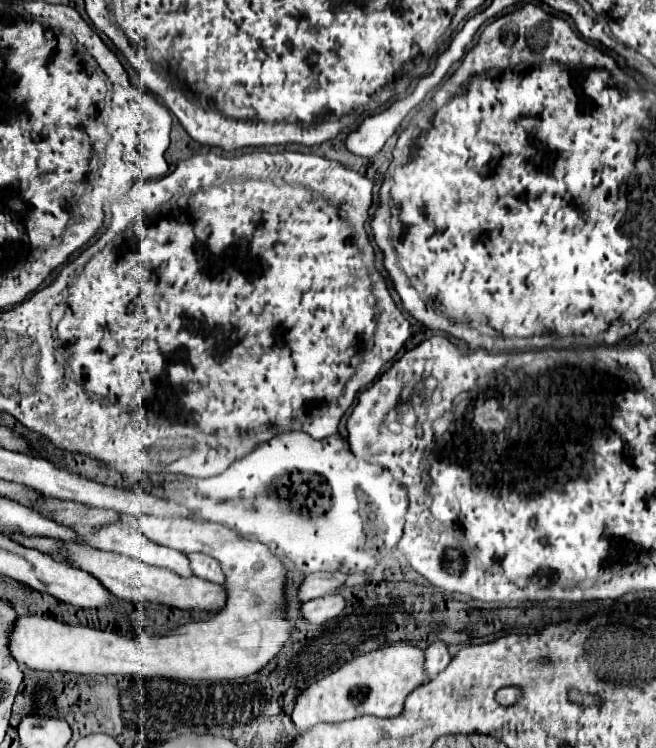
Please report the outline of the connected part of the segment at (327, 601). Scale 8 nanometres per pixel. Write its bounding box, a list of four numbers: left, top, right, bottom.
[302,594,346,624]

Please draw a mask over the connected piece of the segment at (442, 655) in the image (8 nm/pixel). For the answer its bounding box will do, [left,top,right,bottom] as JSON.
[292,642,452,732]

